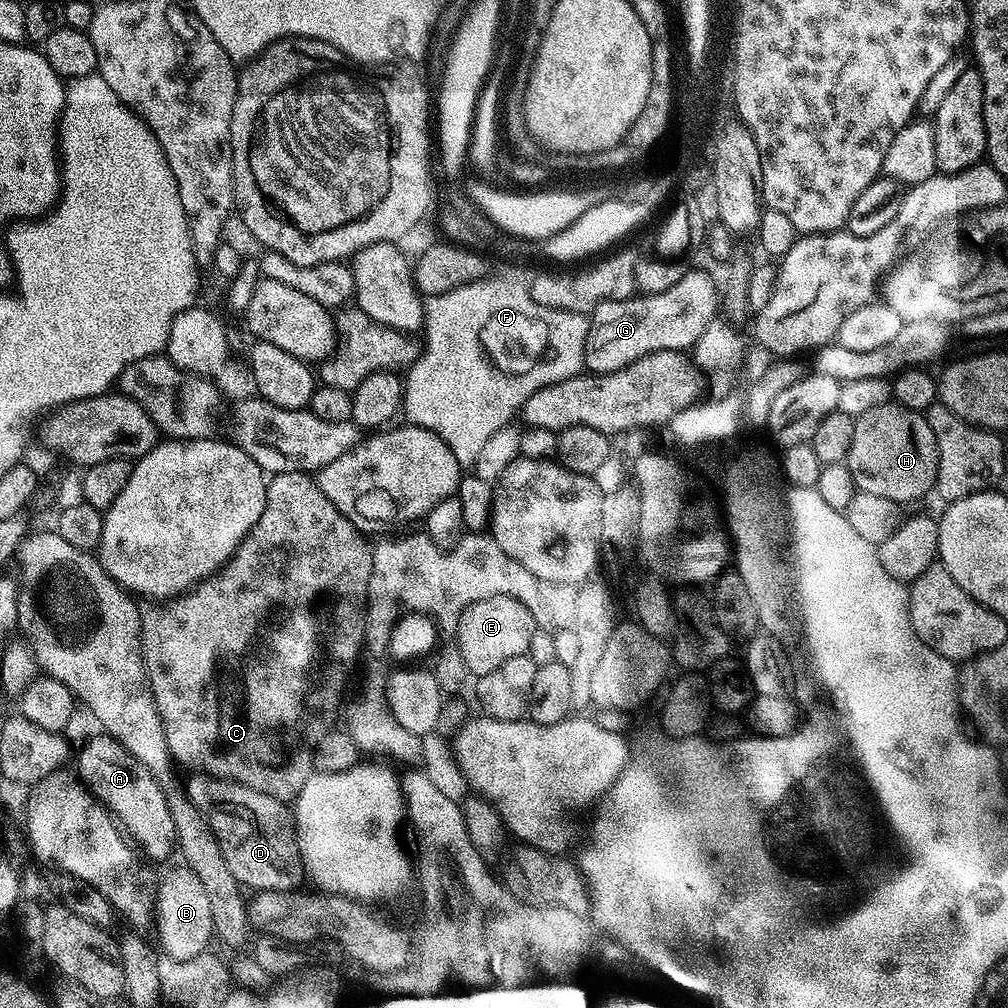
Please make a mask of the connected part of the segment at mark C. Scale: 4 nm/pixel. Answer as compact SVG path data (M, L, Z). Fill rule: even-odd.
M278 472L268 480L268 501L262 510L262 518L258 518L258 522L254 522L254 526L246 534L246 538L242 538L242 542L238 546L236 553L229 558L217 572L212 576L205 577L195 587L182 592L171 598L161 599L153 608L144 608L140 617L140 647L144 653L144 668L148 672L148 685L152 687L152 697L156 703L158 714L162 718L162 726L166 734L166 742L168 749L172 755L173 761L181 769L192 768L193 773L203 774L205 776L214 776L218 780L232 780L235 784L242 786L250 786L250 790L258 790L262 794L270 794L270 798L278 798L285 802L295 801L300 795L302 786L306 786L306 782L314 774L312 766L312 754L318 746L318 742L322 742L322 738L327 732L333 731L336 720L336 711L340 708L340 699L344 696L344 687L348 684L348 675L352 672L352 667L356 664L356 659L360 656L360 648L365 647L364 642L364 618L368 610L368 587L370 586L370 578L372 577L372 549L373 545L368 544L369 537L354 527L345 516L338 510L338 506L334 506L334 502L330 502L330 498L326 498L326 494L322 494L319 483L307 472Z

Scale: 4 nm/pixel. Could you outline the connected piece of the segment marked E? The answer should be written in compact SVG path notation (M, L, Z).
M509 596L482 598L482 602L474 602L462 610L460 621L454 633L454 643L462 650L462 659L466 666L477 676L490 674L502 662L509 658L518 658L527 653L530 646L530 634L536 629L534 618L522 602Z

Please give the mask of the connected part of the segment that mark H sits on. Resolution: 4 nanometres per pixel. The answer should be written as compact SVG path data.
M893 402L856 417L854 439L846 463L850 474L854 474L854 482L859 491L890 498L902 506L908 506L911 500L922 499L927 492L931 493L935 489L938 474L938 446L934 430L930 430L928 425L927 415Z

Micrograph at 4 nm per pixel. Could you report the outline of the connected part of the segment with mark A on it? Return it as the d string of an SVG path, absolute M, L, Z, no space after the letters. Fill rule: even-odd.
M107 734L92 736L84 744L76 760L75 771L85 788L111 813L123 835L152 860L164 860L176 848L174 822L166 807L166 798L154 782L150 770L134 758L116 739Z

